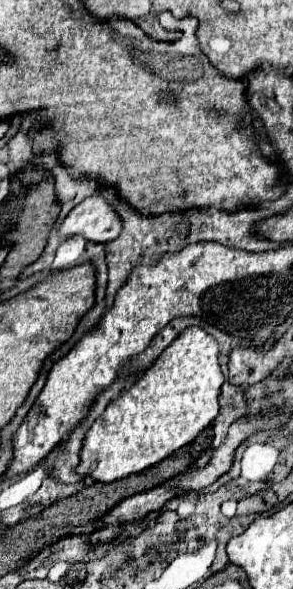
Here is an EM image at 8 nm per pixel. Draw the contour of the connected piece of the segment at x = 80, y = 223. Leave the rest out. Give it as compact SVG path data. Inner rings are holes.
M92 195L66 215L58 227L58 235L64 239L82 235L86 241L108 243L120 235L120 229L122 223L116 211L104 201L102 195Z

